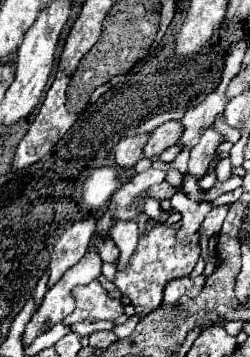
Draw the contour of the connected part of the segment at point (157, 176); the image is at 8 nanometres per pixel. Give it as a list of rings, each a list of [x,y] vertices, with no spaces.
[[[149,168],[147,172],[137,174],[133,180],[129,180],[123,188],[119,188],[109,204],[109,212],[97,220],[97,230],[103,234],[109,234],[109,228],[115,220],[129,220],[135,218],[135,214],[139,212],[139,206],[145,202],[141,198],[141,194],[145,194],[145,190],[157,182],[165,180],[165,172],[157,170],[157,168]]]

